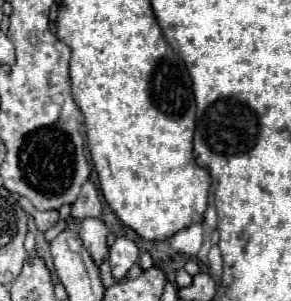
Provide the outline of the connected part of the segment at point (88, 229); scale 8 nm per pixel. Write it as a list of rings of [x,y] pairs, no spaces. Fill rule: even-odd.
[[[87,219],[87,221],[83,221],[79,237],[81,237],[85,249],[89,251],[89,255],[93,257],[93,261],[97,265],[101,265],[109,257],[109,249],[107,249],[107,243],[105,243],[107,227],[105,227],[103,219]]]

